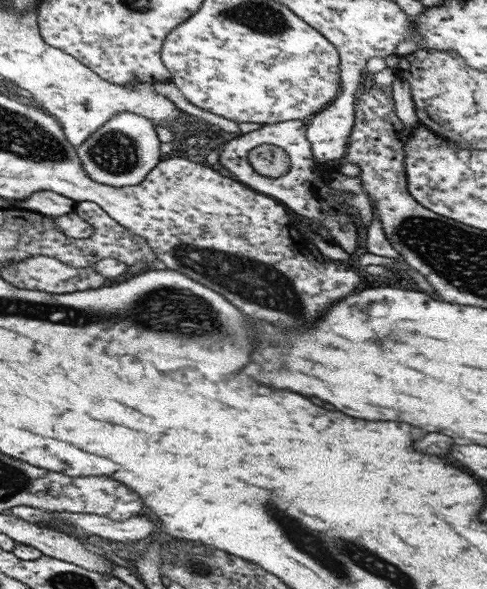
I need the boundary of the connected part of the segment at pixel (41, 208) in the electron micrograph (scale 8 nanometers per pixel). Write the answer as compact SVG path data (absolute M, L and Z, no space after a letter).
M40 191L21 199L16 208L38 212L44 216L57 217L74 210L76 202L49 191Z

